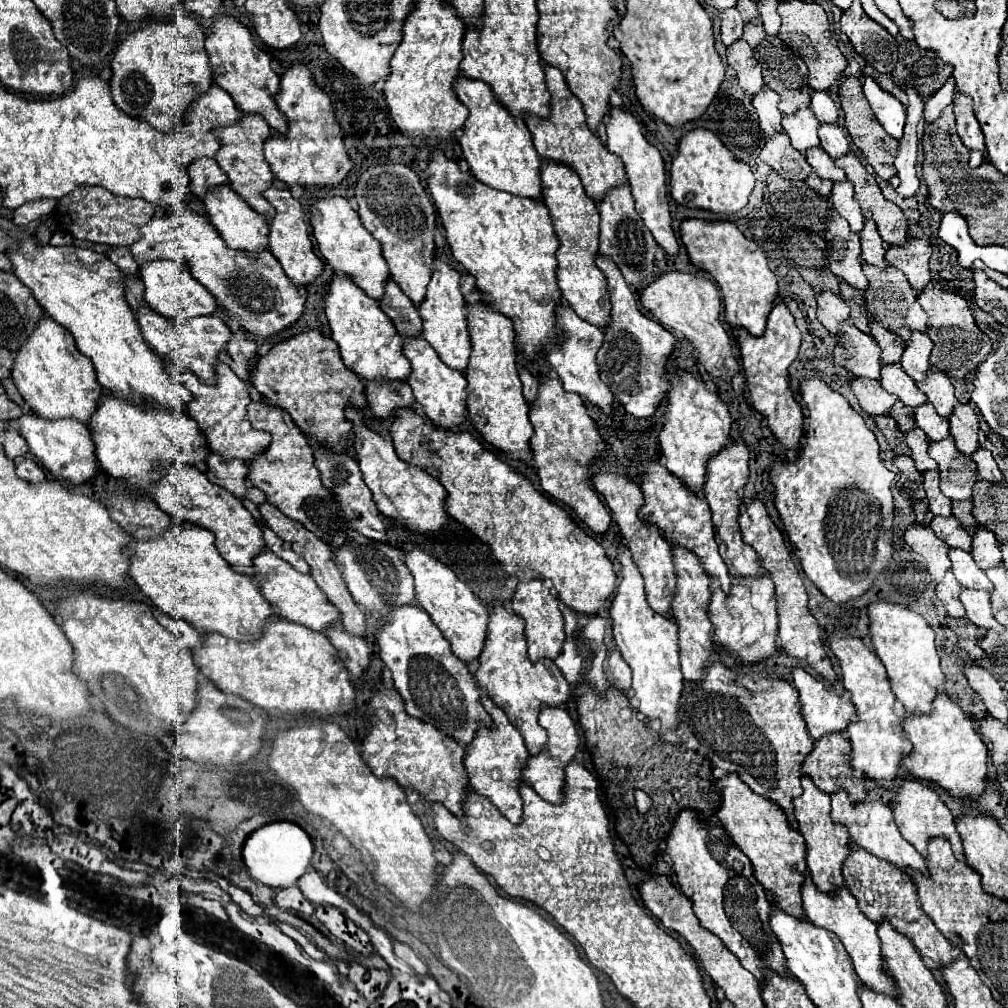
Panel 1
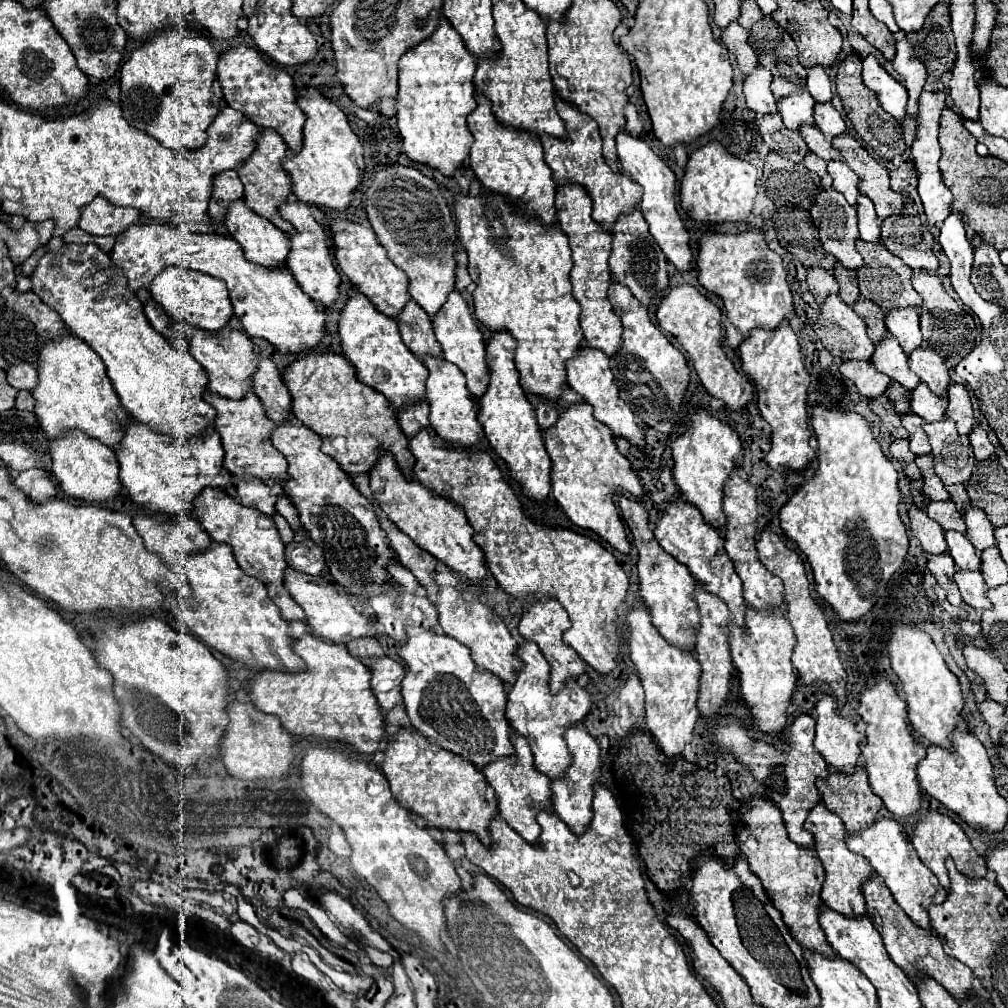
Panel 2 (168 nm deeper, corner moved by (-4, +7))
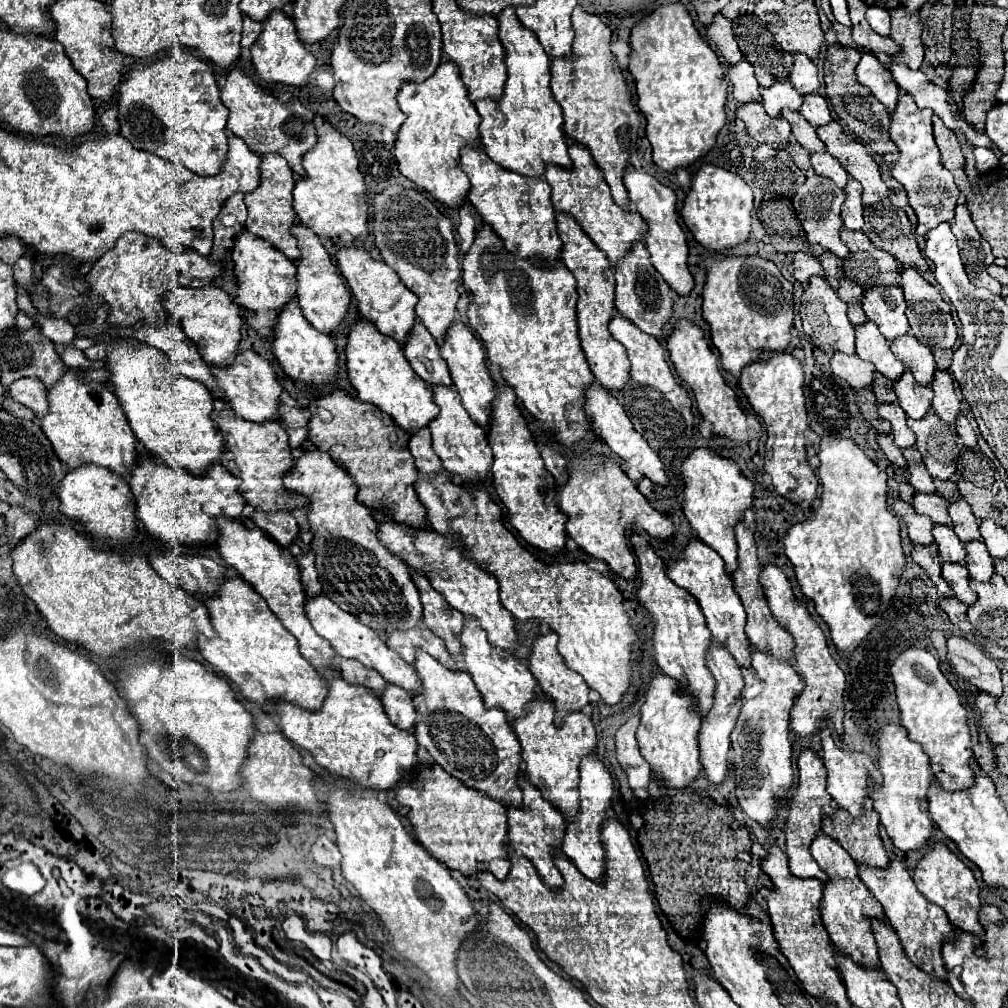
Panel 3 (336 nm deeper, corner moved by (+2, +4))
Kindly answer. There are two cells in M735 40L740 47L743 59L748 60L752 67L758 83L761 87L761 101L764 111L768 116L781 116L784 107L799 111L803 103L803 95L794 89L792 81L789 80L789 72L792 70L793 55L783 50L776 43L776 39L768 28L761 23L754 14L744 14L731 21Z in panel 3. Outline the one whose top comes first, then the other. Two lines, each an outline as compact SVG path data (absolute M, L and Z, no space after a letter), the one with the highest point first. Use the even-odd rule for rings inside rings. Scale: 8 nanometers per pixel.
M741 15L731 21L731 25L743 59L754 67L761 89L769 87L774 79L789 79L793 55L776 43L756 15Z
M774 79L769 87L761 89L761 101L768 116L781 116L784 107L799 111L803 95L794 89L789 79Z

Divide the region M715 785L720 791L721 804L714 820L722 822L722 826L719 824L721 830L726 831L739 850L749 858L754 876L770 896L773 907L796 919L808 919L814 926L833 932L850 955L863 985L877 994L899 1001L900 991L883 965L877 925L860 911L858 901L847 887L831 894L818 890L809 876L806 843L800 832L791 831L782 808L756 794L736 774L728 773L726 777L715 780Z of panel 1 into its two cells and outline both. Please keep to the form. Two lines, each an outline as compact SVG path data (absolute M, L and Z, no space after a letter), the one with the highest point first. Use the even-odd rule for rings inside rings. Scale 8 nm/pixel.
M728 773L726 777L715 780L715 785L720 791L721 804L714 820L722 822L722 826L719 824L721 830L726 831L739 850L749 858L754 876L770 896L773 907L796 919L805 919L801 888L809 871L802 834L791 831L782 808L756 794L738 775Z
M806 875L804 885L801 888L802 906L805 913L805 919L812 922L814 926L825 928L827 932L833 932L835 936L842 942L846 952L850 955L854 969L860 981L877 994L891 996L899 1001L900 991L894 980L886 972L884 961L881 955L881 940L877 934L877 925L871 920L858 906L856 898L850 894L847 887L839 888L836 892L826 894L824 891L818 890L814 885L812 877Z

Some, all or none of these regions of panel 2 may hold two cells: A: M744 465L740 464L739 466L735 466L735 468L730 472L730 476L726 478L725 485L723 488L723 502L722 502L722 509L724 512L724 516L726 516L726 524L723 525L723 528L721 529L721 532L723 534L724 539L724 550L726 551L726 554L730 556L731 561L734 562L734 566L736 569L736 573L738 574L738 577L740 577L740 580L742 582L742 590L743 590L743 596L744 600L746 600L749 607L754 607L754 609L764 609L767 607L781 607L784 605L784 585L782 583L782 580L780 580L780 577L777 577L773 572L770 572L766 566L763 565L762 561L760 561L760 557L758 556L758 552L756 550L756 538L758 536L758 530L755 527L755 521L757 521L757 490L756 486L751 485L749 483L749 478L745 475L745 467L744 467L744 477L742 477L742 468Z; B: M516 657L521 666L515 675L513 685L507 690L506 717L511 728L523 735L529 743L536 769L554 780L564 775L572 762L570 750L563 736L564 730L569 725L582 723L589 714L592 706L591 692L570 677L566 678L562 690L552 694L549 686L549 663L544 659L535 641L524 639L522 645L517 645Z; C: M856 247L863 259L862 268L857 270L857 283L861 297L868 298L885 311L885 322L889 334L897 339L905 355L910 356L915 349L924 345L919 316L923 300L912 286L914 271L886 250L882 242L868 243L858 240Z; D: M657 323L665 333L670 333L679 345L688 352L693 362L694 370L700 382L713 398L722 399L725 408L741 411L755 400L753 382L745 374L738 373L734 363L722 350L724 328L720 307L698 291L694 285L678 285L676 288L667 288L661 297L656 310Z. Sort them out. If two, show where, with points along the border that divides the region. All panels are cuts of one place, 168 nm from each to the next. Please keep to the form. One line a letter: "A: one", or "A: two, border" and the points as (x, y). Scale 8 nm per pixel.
A: one
B: one
C: two, border (918, 309), (914, 306), (906, 306), (898, 309), (892, 308), (885, 312)
D: one

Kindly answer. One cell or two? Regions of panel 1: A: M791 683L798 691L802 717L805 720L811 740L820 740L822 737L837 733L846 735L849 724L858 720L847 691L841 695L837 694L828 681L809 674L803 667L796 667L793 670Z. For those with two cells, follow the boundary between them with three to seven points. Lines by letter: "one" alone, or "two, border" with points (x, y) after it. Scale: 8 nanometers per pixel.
A: one

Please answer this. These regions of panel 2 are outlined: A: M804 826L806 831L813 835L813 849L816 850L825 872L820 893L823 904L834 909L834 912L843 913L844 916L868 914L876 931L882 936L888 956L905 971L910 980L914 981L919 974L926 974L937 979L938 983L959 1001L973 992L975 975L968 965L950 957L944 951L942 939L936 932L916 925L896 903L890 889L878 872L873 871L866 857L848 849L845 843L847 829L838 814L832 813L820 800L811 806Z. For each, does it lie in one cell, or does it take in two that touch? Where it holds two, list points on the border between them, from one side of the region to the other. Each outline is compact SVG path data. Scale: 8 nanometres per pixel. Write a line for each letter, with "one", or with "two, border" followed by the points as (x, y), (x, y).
A: two, border (873, 871), (861, 885), (865, 913)

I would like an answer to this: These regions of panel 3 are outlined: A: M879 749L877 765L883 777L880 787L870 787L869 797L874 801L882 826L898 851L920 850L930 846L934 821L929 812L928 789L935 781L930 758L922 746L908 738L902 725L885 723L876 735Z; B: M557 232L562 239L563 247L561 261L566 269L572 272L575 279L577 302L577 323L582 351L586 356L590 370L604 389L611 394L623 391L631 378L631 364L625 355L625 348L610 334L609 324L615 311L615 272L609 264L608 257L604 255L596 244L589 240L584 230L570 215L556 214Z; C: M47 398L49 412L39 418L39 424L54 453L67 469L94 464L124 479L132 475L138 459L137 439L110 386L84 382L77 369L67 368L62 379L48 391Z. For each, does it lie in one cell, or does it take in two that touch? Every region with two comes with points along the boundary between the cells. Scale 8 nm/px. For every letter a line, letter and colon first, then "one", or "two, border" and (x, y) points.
A: one
B: one
C: one

